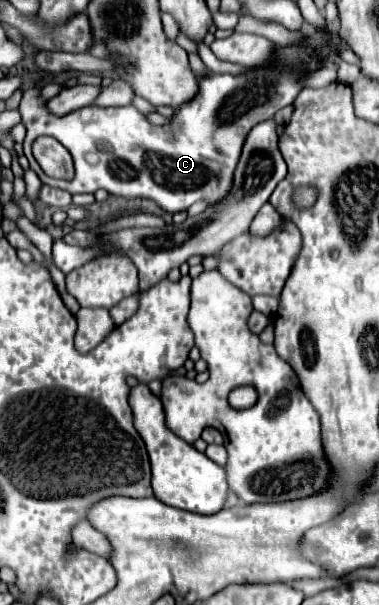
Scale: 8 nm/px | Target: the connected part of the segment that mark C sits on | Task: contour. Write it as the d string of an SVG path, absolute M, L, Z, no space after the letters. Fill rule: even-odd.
M321 28L313 32L311 36L305 36L301 44L295 46L275 46L273 56L267 64L257 66L257 68L247 68L243 74L233 76L233 74L217 74L209 72L205 76L199 76L199 90L195 98L189 102L181 104L171 122L165 126L153 126L147 122L147 118L135 108L135 106L125 106L125 108L91 108L85 106L83 110L75 110L75 114L67 114L63 118L51 118L47 110L43 110L45 100L39 96L39 88L33 87L23 92L23 100L19 104L19 112L23 116L23 124L27 128L25 136L25 156L31 164L31 168L37 172L43 184L71 190L71 194L81 194L81 192L97 192L99 188L107 190L113 196L123 196L123 198L147 198L153 200L161 210L169 214L177 214L187 210L193 202L205 200L207 206L219 204L227 198L233 186L233 176L235 168L241 156L241 148L245 142L245 136L249 130L263 120L273 118L273 114L297 98L297 94L303 88L303 78L309 72L315 72L323 66L333 66L339 60L341 50L345 50L345 42L339 36L337 28ZM37 136L53 136L57 138L73 156L75 162L75 178L71 182L65 180L53 180L49 178L37 160L31 154L31 144Z

